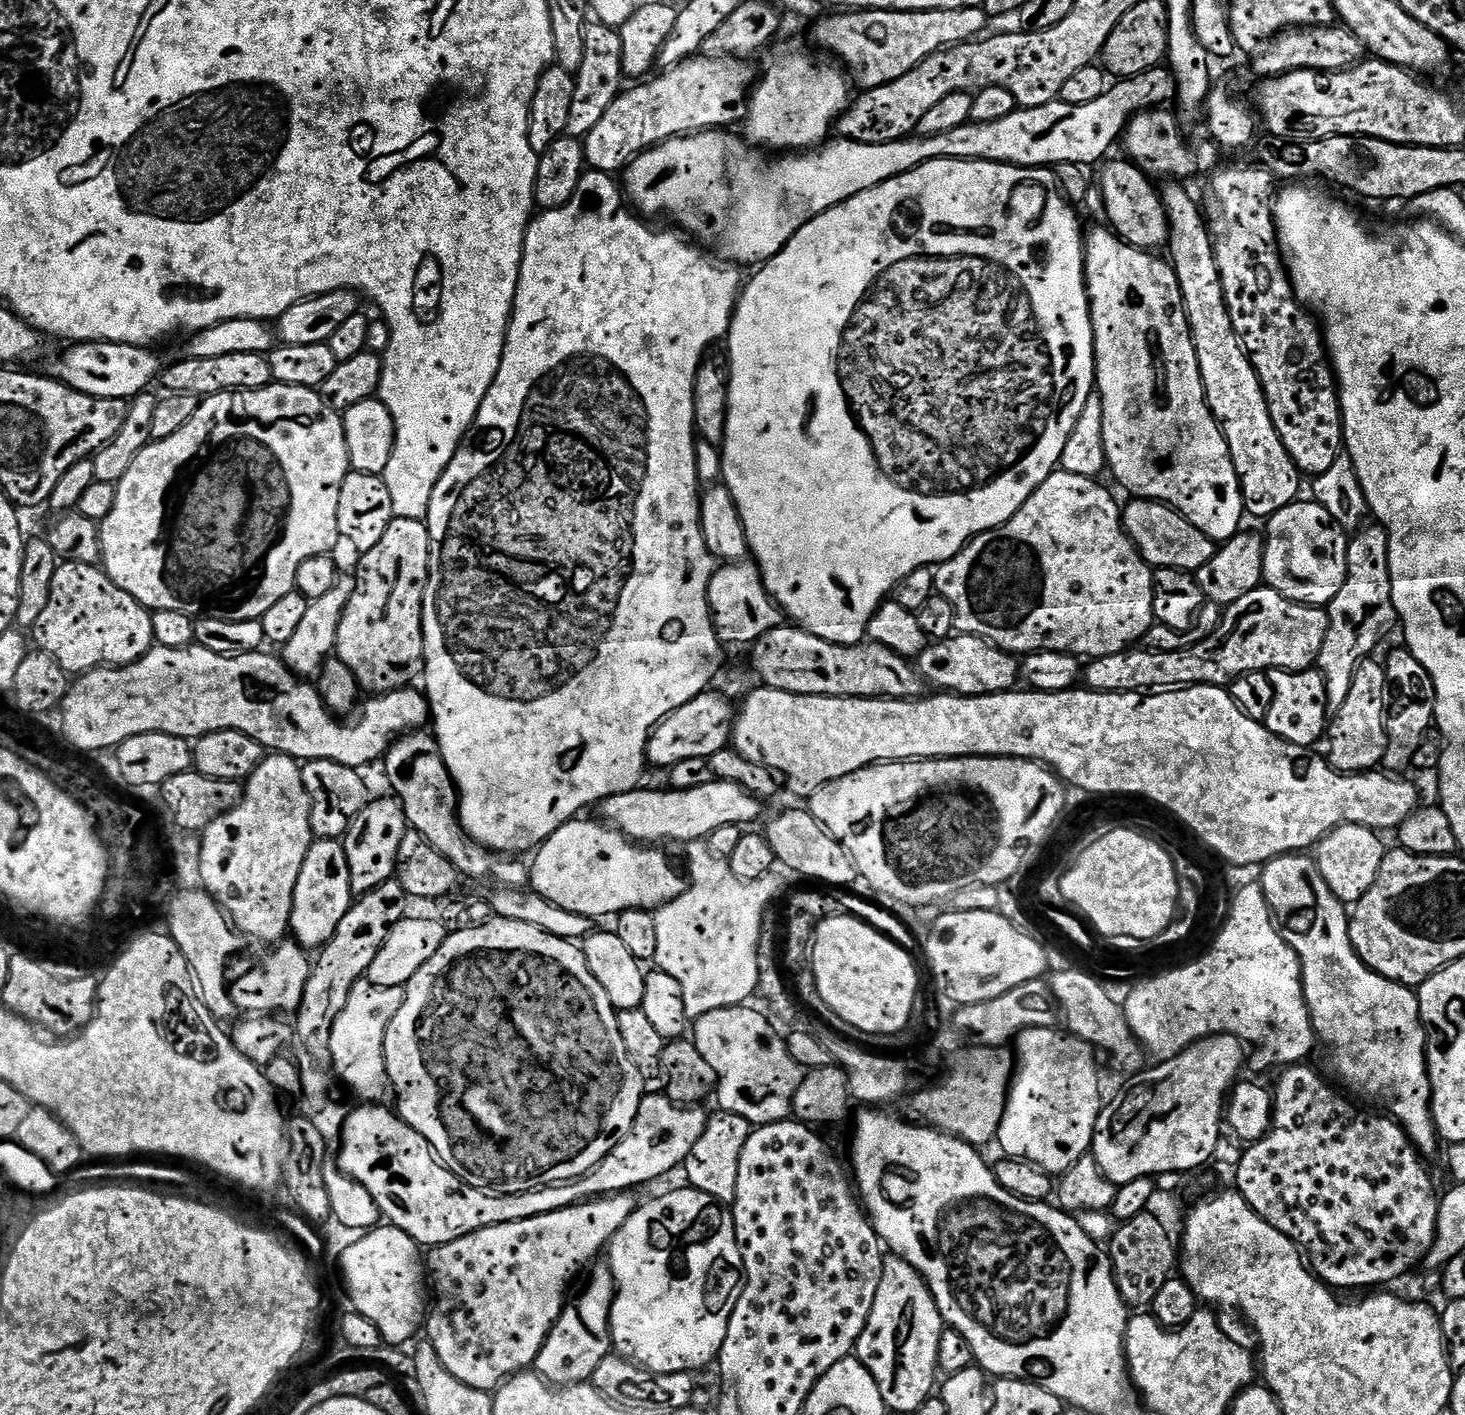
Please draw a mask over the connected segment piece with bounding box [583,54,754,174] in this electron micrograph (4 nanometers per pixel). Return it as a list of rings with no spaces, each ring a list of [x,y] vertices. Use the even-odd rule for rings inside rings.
[[[697,54],[678,66],[663,69],[661,76],[637,83],[637,88],[625,87],[610,102],[610,110],[602,114],[594,130],[583,137],[587,167],[594,172],[620,174],[647,148],[657,148],[675,136],[724,130],[732,126],[728,124],[741,123],[747,117],[748,98],[754,87],[754,68],[752,72],[748,64],[747,59],[738,56]]]

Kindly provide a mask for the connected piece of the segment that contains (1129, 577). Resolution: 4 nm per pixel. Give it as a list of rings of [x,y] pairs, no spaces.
[[[1057,470],[1030,494],[1030,498],[1014,514],[1014,518],[1007,520],[1001,528],[995,528],[989,532],[983,532],[975,536],[953,560],[939,565],[935,569],[936,592],[954,606],[957,629],[965,636],[977,636],[996,644],[1003,652],[1013,654],[1027,654],[1029,652],[1069,652],[1072,656],[1081,658],[1095,658],[1109,656],[1119,652],[1129,651],[1133,646],[1139,645],[1144,636],[1152,629],[1154,623],[1154,586],[1152,585],[1153,569],[1140,556],[1135,542],[1129,538],[1124,529],[1122,508],[1116,500],[1100,485],[1099,479],[1091,480],[1082,478],[1078,474],[1070,474],[1063,470]]]

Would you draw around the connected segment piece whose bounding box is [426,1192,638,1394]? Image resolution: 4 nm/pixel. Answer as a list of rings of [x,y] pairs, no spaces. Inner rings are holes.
[[[614,1192],[554,1214],[542,1214],[542,1218],[490,1226],[431,1249],[426,1256],[426,1268],[430,1273],[431,1291],[432,1288],[436,1291],[436,1301],[433,1304],[431,1301],[426,1316],[426,1338],[434,1350],[438,1350],[442,1366],[446,1366],[458,1382],[466,1382],[466,1386],[489,1394],[495,1393],[516,1373],[531,1369],[569,1299],[568,1287],[572,1279],[580,1271],[583,1273],[599,1252],[601,1255],[605,1251],[626,1218],[636,1212],[638,1200],[634,1197],[632,1192]]]

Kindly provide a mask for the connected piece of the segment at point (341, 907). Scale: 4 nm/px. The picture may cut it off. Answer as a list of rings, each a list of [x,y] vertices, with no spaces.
[[[313,839],[310,850],[306,854],[306,862],[302,862],[302,874],[298,874],[298,886],[294,890],[292,899],[290,932],[296,943],[303,944],[308,950],[323,948],[334,934],[338,922],[342,922],[342,918],[346,918],[353,899],[354,893],[350,886],[350,862],[346,862],[346,850],[343,843],[340,840]]]

